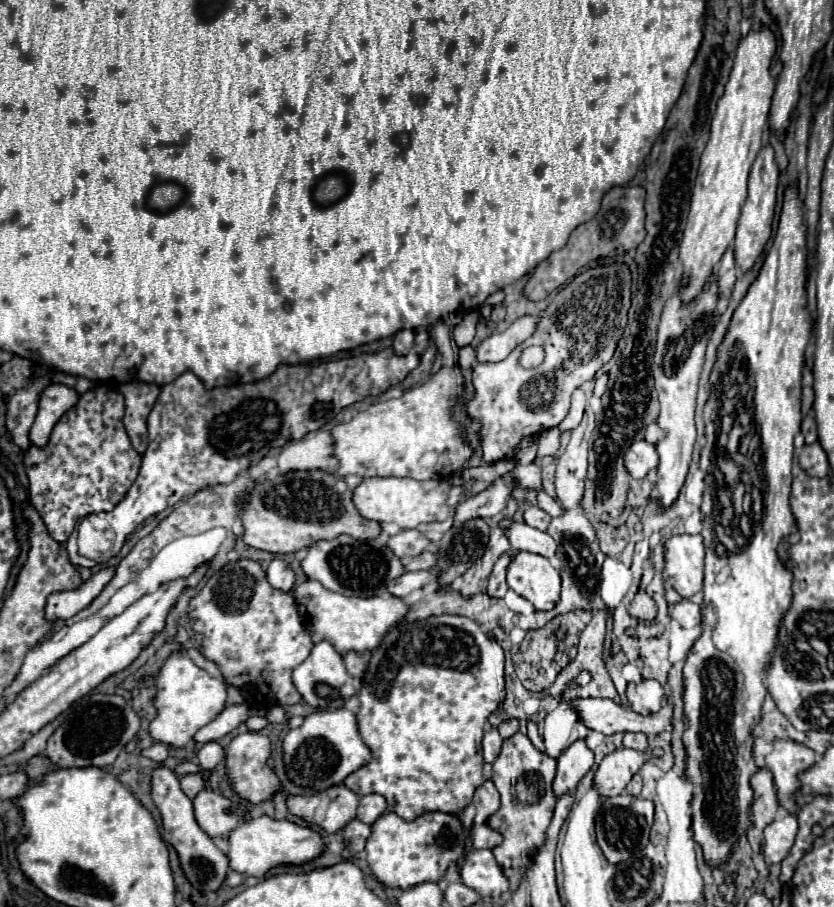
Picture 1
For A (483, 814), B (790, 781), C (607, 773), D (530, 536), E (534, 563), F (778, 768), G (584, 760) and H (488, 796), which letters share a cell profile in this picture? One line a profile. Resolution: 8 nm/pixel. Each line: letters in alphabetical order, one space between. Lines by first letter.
A H
B F
C
D
E
G

